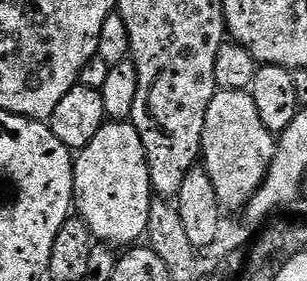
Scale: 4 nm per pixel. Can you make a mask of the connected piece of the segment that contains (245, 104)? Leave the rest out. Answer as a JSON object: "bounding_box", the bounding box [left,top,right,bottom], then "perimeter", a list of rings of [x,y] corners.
{"bounding_box":[201,90,277,211],"perimeter":[[[220,90],[216,92],[216,95],[213,100],[210,101],[210,107],[205,115],[205,127],[207,128],[203,133],[203,147],[201,150],[201,165],[204,165],[207,168],[207,173],[205,173],[206,180],[211,182],[211,186],[213,187],[213,191],[217,191],[217,203],[219,206],[223,207],[227,205],[227,201],[235,201],[235,205],[239,208],[239,211],[244,210],[248,202],[253,199],[253,195],[261,187],[264,178],[266,177],[266,173],[269,171],[270,164],[273,163],[273,159],[275,157],[275,149],[277,137],[276,134],[270,133],[268,129],[265,127],[265,124],[261,121],[258,116],[255,105],[253,101],[253,97],[246,90]]]}

